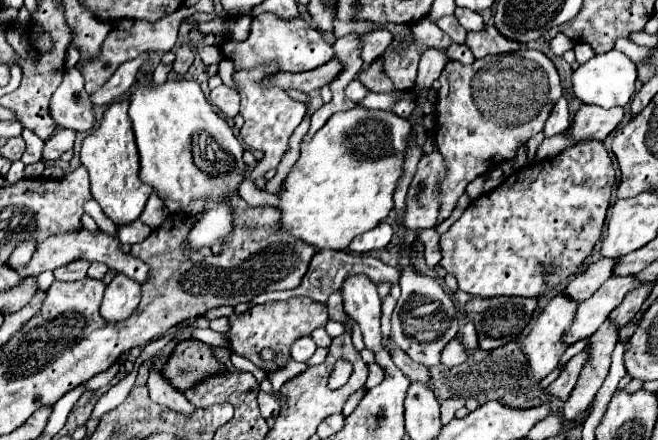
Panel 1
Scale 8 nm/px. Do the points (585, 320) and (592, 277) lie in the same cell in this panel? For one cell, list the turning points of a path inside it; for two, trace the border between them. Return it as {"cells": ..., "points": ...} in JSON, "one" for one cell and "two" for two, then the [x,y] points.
{"cells":"two","points":[[578,303],[587,300],[587,298],[590,298],[601,287],[601,284],[604,284],[607,280],[609,280],[609,278],[612,278],[613,276]]}

